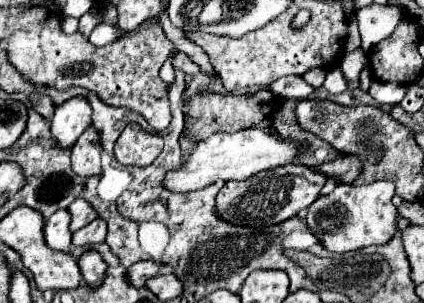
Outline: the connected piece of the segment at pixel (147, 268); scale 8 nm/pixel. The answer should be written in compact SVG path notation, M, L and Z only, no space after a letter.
M139 261L139 263L133 263L133 265L127 269L125 277L129 279L129 283L131 283L133 287L143 287L143 283L145 283L149 277L157 275L159 269L163 269L163 265L159 265L159 263L155 263L155 261Z

